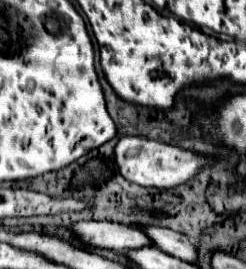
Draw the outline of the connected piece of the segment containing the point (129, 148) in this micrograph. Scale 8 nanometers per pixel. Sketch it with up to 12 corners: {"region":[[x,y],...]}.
{"region":[[124,135],[114,147],[120,175],[168,189],[214,157]]}

